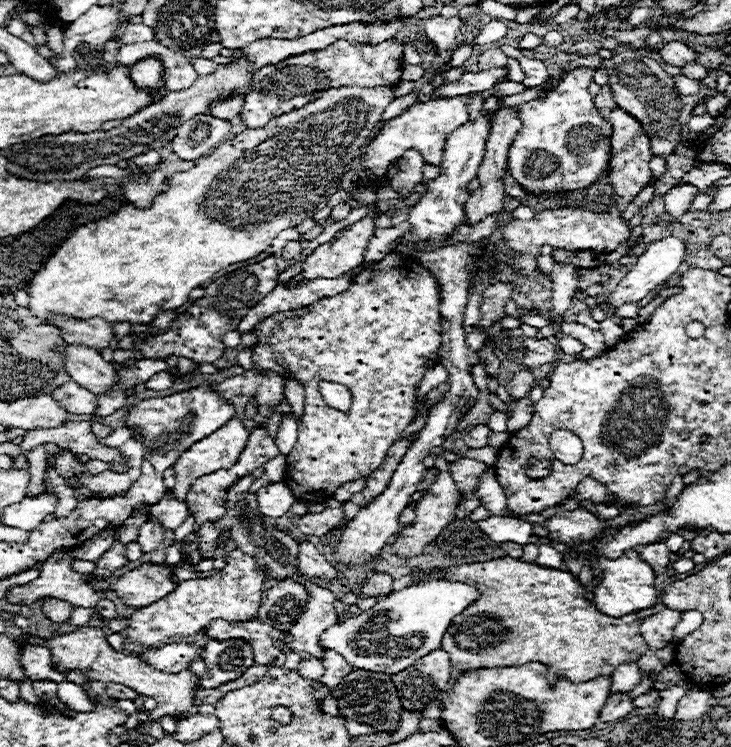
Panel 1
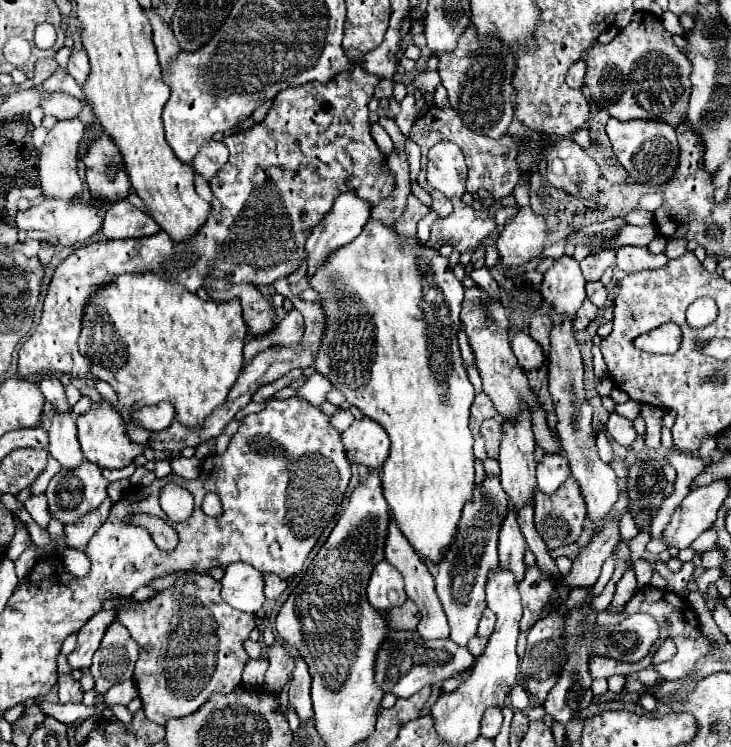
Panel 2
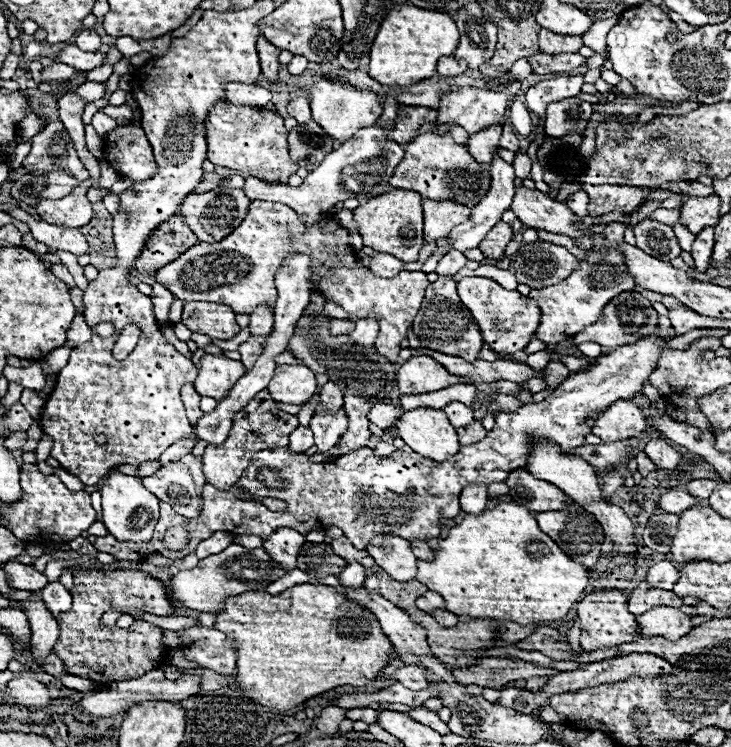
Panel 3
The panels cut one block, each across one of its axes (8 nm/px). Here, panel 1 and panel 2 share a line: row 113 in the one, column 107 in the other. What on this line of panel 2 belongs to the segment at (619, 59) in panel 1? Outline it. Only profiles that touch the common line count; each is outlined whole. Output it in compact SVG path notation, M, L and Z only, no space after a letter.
M112 622L90 666L92 678L96 682L96 692L104 696L118 682L130 680L136 660L138 644L130 638L128 630L120 622Z

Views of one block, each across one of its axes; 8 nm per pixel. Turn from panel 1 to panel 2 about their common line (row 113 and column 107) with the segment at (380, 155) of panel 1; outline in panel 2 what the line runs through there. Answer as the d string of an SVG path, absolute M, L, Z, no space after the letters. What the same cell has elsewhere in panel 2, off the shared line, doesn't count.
M102 402L102 406L92 406L86 414L78 416L76 426L78 426L78 442L82 448L82 454L86 460L96 462L96 466L100 468L124 468L128 464L132 464L132 460L136 456L140 456L144 452L144 446L136 446L132 444L126 434L124 434L124 424L130 420L124 420L122 414L118 410L114 410L108 402Z

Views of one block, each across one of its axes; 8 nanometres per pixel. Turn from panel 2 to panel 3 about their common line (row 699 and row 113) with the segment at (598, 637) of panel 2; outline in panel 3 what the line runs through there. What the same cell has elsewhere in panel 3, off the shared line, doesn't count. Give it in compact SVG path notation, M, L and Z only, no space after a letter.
M568 98L556 104L548 104L546 110L546 134L562 138L570 132L582 134L592 118L592 104L580 98Z

